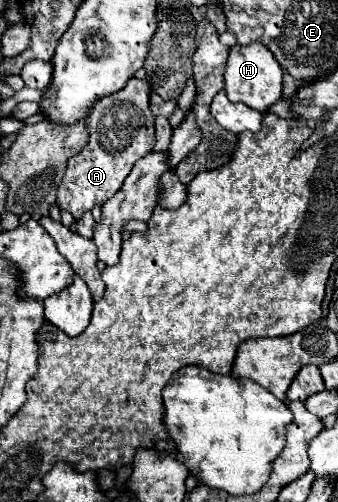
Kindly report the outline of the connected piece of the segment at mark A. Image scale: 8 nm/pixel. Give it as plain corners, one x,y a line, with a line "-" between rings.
130,78
120,92
98,100
92,106
88,116
88,146
68,160
66,174
58,186
56,204
60,210
68,210
74,220
80,220
82,214
90,212
94,206
104,206
104,202
120,190
134,162
154,150
154,114
148,106
148,98
150,84
146,80

